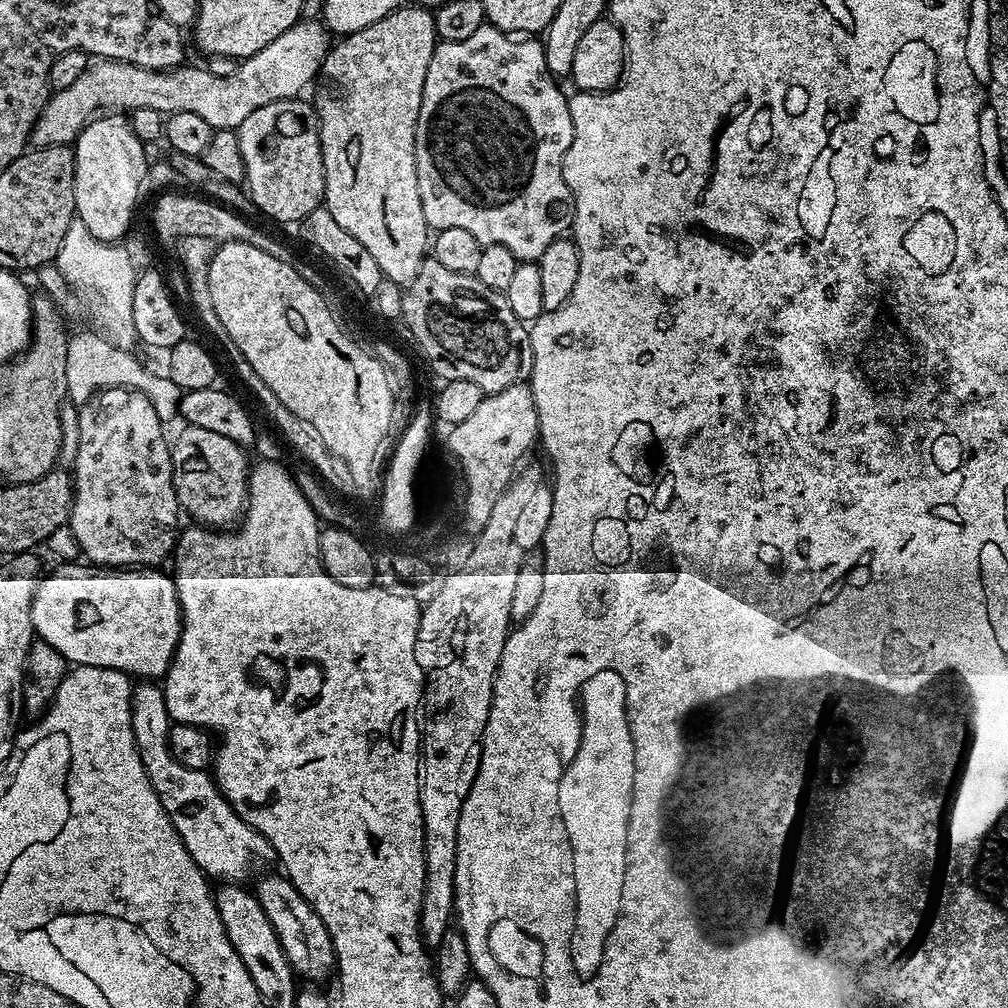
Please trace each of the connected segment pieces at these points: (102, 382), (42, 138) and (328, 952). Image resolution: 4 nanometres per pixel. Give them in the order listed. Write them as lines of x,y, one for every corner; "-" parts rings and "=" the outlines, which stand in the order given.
91,331
74,332
69,337
66,356
67,397
77,404
83,404
103,388
129,388
141,392
151,402
161,423
168,424
177,419
183,389
166,374
156,374
146,368
133,351
115,347
101,333
=
301,18
297,20
294,26
290,26
290,30
278,34
278,38
274,38
274,42
270,42
270,46
262,46
262,50
258,50
258,54
243,57
237,63
234,74
230,74
226,78
218,78
218,74
210,74
207,67
204,66
200,66
200,68
181,66
159,72
158,70
128,64
124,60
100,58
89,63
87,70
78,74
78,79
72,85
53,91
49,95
48,104
42,110
39,118
36,119
36,126
32,129
30,140
38,148
54,146
55,144
71,145
82,129
91,124
105,110
131,110
142,106
165,114
173,112
198,114
198,118
210,122
210,126
214,130
217,128
235,130
242,126
242,122
246,122
246,118
250,118
250,114
254,114
254,110
258,110
262,106
270,106
270,102
299,97
303,93
300,91
307,84
309,87
319,76
322,62
333,43
334,40
329,29
319,19
=
283,874
264,876
260,885
254,888
262,910
266,910
266,918
270,918
270,926
274,926
274,934
278,934
278,942
282,942
282,950
290,962
293,972
304,982
320,982
328,975
333,975
336,967
336,947
332,945
330,934
318,918
318,914
302,898
292,881

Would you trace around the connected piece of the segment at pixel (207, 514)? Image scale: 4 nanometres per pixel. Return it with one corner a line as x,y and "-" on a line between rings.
189,423
177,434
176,440
171,441
172,449
172,485
176,491
176,501
181,509
193,516
195,523
200,526
211,526
220,530
225,526
232,526
243,517
248,502
249,464
244,457
245,449
235,444
230,438
218,434
214,428
203,428

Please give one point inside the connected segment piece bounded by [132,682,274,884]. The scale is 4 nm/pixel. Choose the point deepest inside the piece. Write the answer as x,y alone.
223,845

